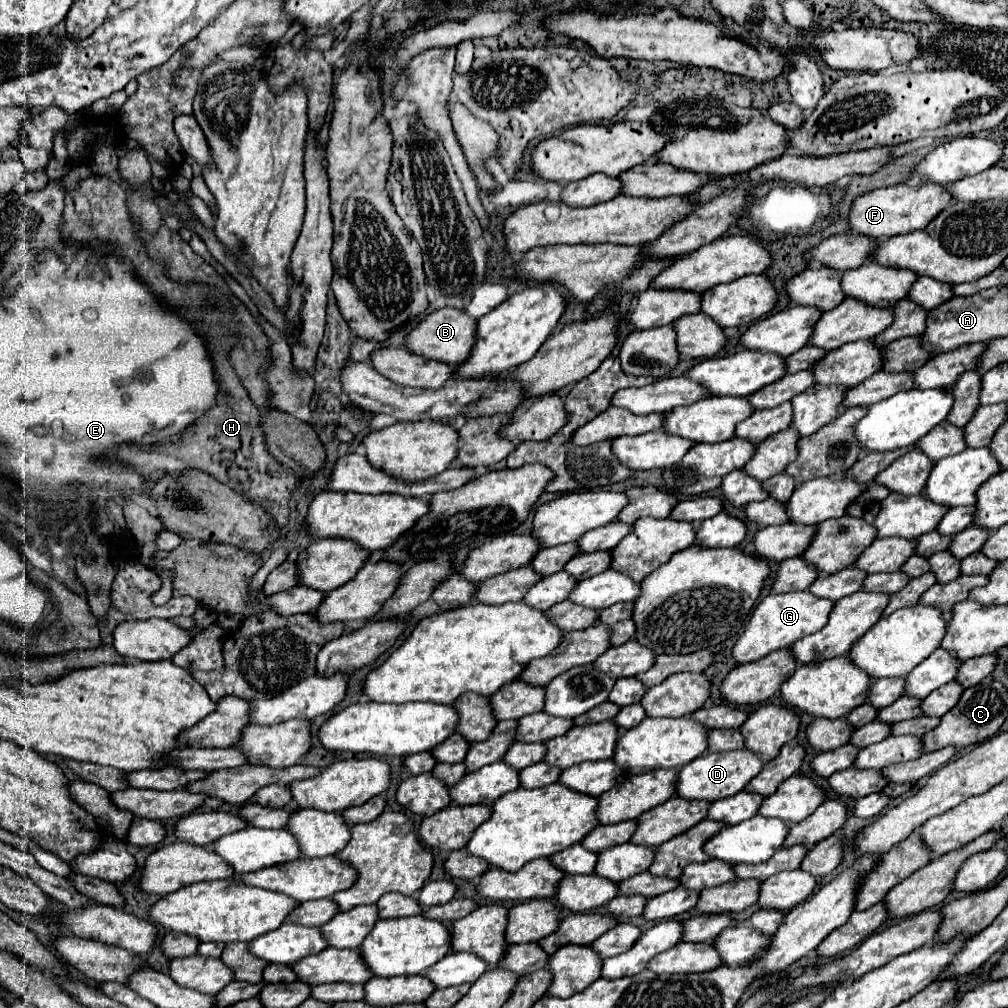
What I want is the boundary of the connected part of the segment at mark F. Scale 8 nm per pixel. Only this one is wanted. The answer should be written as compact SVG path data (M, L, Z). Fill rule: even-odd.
M895 184L887 188L879 188L873 192L865 192L857 196L851 204L851 212L847 218L847 226L853 234L861 234L873 240L883 240L897 234L907 234L919 228L925 228L947 204L951 202L951 196L947 190L939 184Z

